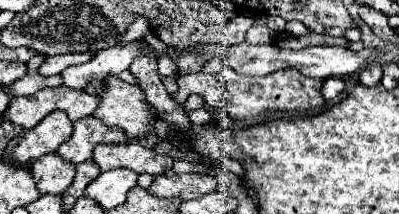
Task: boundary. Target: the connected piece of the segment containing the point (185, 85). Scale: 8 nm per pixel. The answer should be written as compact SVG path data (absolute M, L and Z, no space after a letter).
M221 70L215 76L209 74L183 74L177 78L178 92L171 98L183 105L189 95L201 94L209 106L215 106L229 114L233 120L243 120L245 124L255 124L257 118L265 112L287 112L287 110L301 110L301 112L317 112L323 110L325 98L321 96L323 80L311 80L299 76L297 72L283 70L271 76L255 78L255 76L239 76L239 84L231 80L235 72Z

